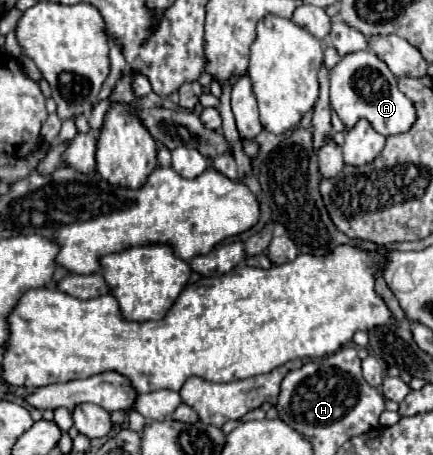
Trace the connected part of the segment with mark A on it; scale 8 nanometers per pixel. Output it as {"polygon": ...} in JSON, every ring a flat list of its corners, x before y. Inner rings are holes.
{"polygon":[[355,51,333,67,331,71,331,107,343,121,345,131,351,131,359,119,367,119,371,127,383,137,401,135,413,127,417,111,413,101,409,101,397,87,395,75,389,71,385,61,377,59,371,51]]}

